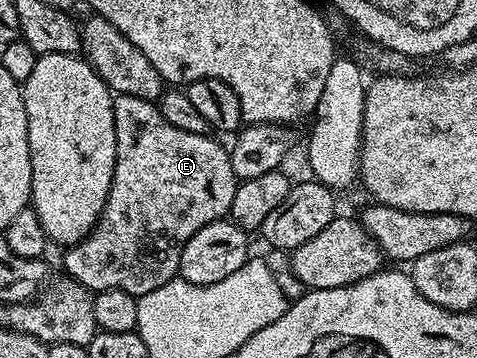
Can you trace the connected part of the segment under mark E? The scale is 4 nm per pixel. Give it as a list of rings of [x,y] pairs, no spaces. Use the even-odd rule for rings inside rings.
[[[114,95],[114,124],[116,125],[116,161],[114,176],[106,204],[94,228],[65,252],[65,274],[97,293],[104,289],[124,289],[135,297],[160,289],[178,275],[180,253],[184,245],[204,225],[227,218],[232,197],[236,197],[239,179],[234,176],[230,152],[209,134],[188,133],[176,129],[172,121],[162,116],[153,102],[140,97]]]

